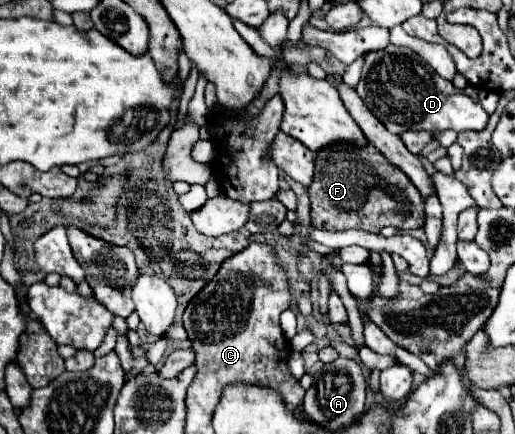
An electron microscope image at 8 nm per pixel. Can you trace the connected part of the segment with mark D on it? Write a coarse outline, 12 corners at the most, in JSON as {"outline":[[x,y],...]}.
{"outline":[[404,46],[364,54],[356,92],[392,134],[482,130],[454,88]]}

